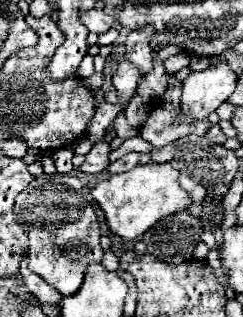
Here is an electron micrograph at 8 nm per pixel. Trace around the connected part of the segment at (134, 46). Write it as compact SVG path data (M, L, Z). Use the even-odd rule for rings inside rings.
M143 25L139 29L133 29L127 35L125 43L125 59L135 63L141 71L153 69L153 49L151 49L151 37L155 35L155 29L151 25Z

